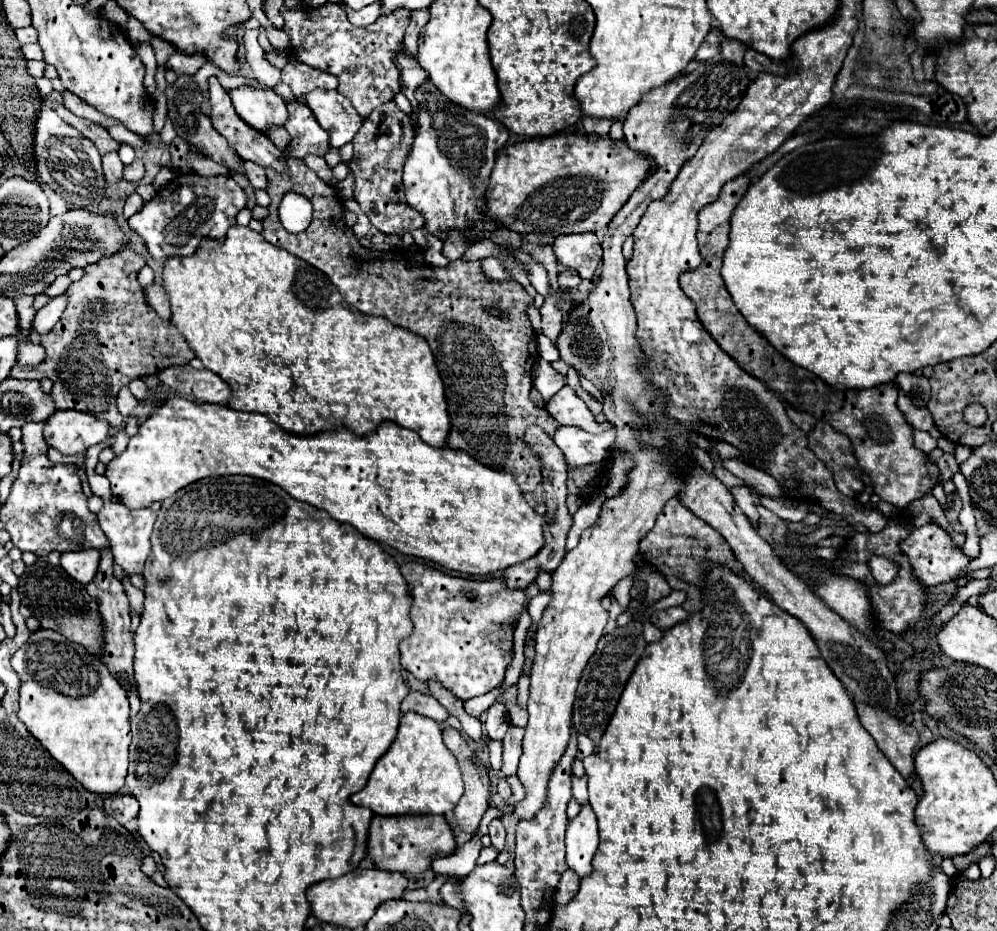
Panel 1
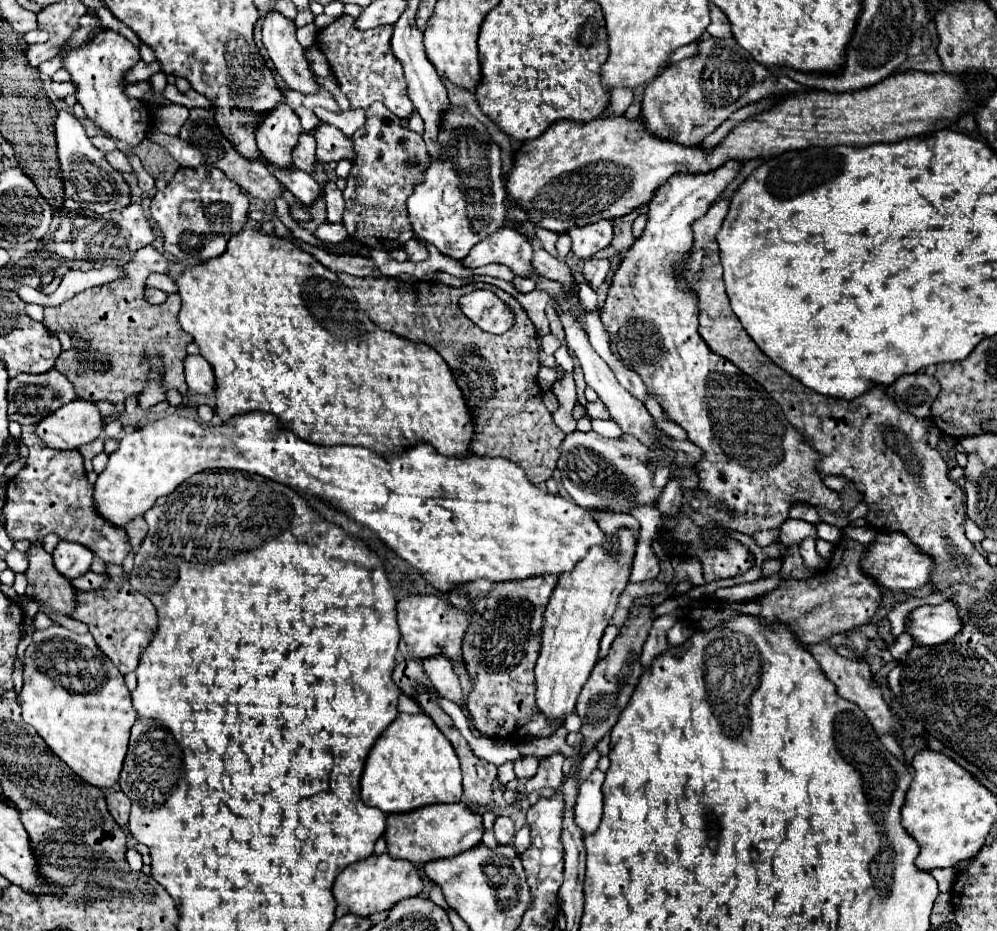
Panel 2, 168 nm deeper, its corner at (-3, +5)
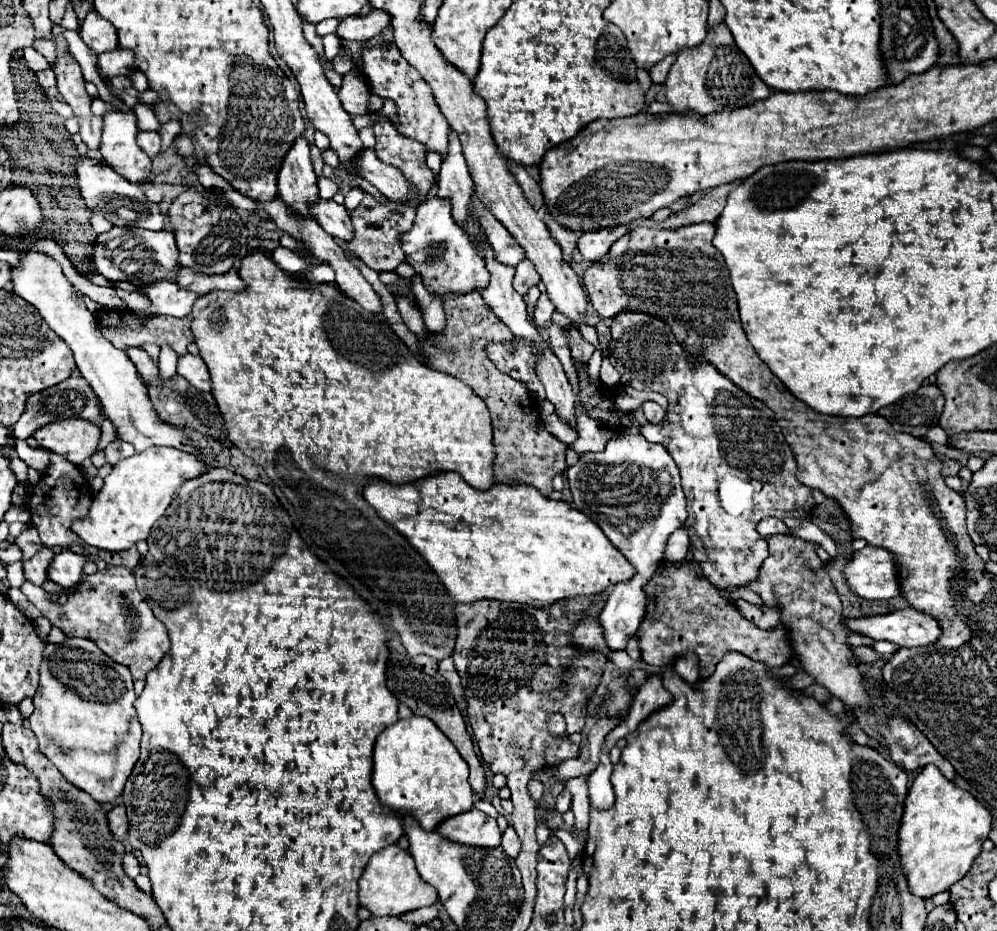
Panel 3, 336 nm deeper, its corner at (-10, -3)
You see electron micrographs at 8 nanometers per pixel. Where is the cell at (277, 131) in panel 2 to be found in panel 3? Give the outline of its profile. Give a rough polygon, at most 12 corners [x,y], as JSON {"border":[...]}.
{"border":[[300,135],[278,169],[278,195],[302,215],[318,201],[310,145]]}

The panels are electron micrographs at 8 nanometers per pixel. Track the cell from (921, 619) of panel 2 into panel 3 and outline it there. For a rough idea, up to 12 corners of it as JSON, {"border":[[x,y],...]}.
{"border":[[914,607],[844,619],[844,625],[898,647],[924,647],[942,627]]}

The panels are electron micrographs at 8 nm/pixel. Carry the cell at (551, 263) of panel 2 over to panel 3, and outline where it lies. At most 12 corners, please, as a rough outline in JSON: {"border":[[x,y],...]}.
{"border":[[520,261],[514,275],[514,289],[524,295],[526,289],[540,283],[534,265]]}

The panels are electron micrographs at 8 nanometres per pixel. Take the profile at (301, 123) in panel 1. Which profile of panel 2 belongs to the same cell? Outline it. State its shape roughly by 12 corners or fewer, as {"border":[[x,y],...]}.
{"border":[[333,125],[313,131],[319,161],[355,161],[353,141]]}

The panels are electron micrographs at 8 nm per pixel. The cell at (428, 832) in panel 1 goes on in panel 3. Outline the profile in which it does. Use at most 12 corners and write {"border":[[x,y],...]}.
{"border":[[472,807],[436,833],[454,843],[498,847],[496,819]]}

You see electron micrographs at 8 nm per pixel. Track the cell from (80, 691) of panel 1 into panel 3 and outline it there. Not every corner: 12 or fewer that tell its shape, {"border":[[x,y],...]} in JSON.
{"border":[[90,639],[44,643],[28,719],[98,803],[140,755],[132,675]]}

